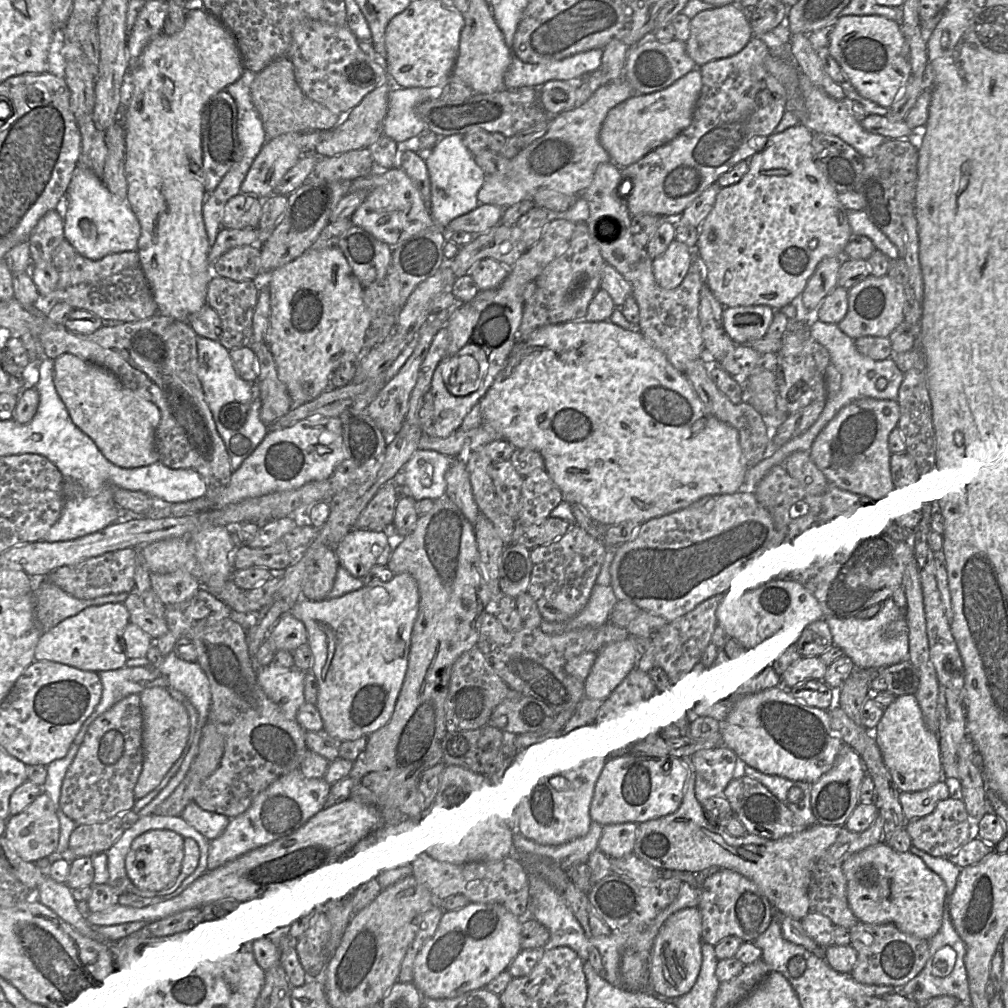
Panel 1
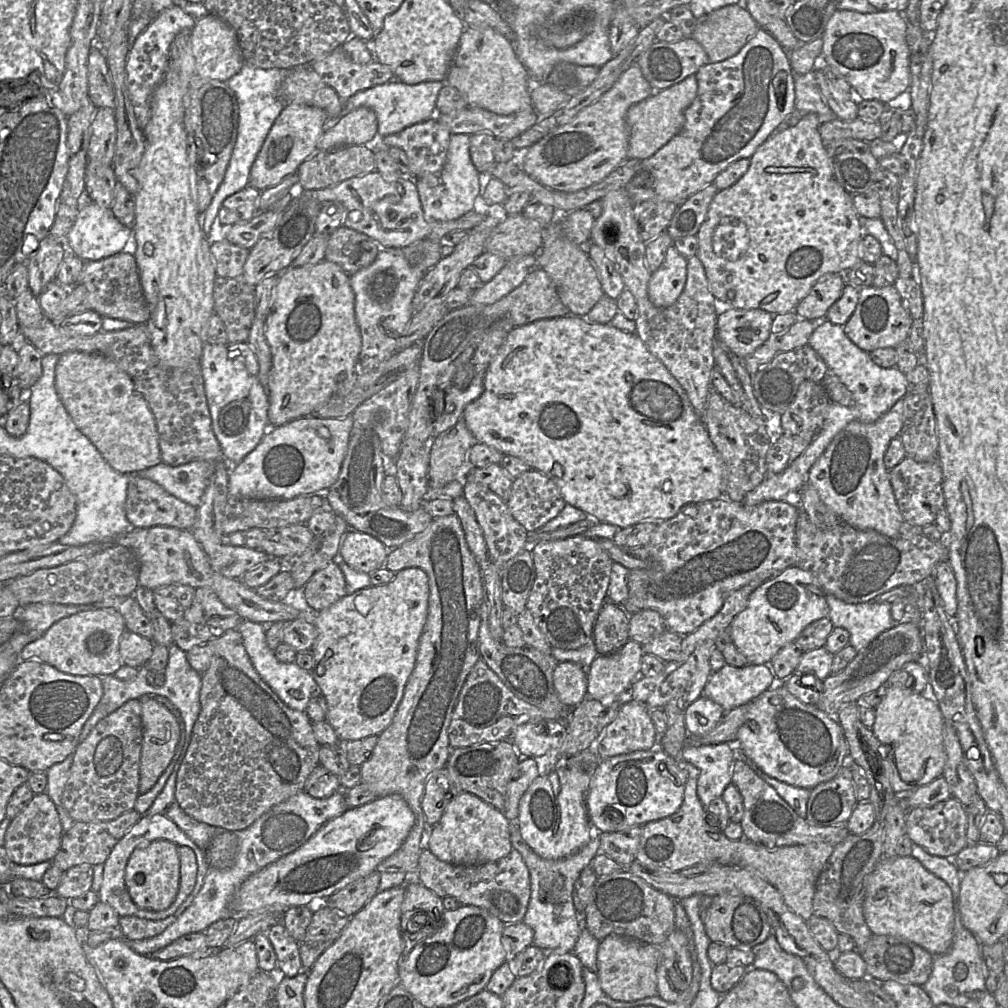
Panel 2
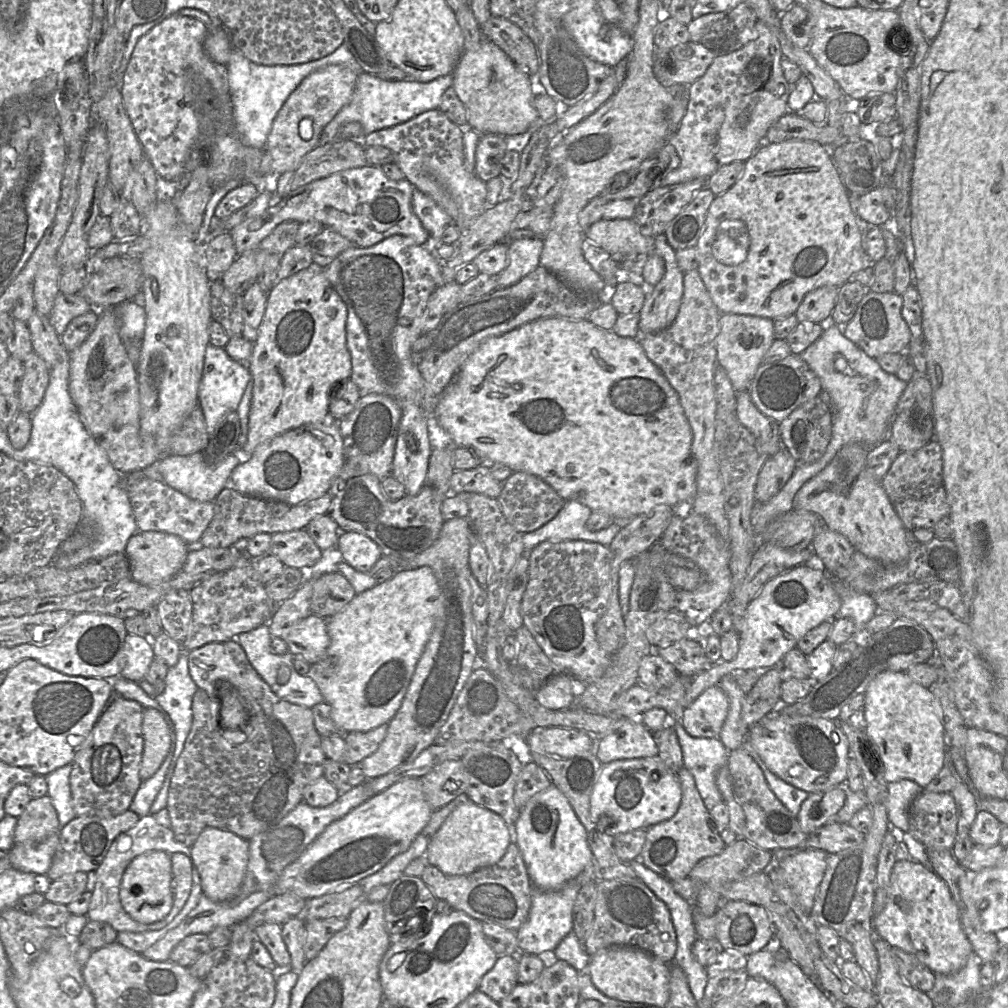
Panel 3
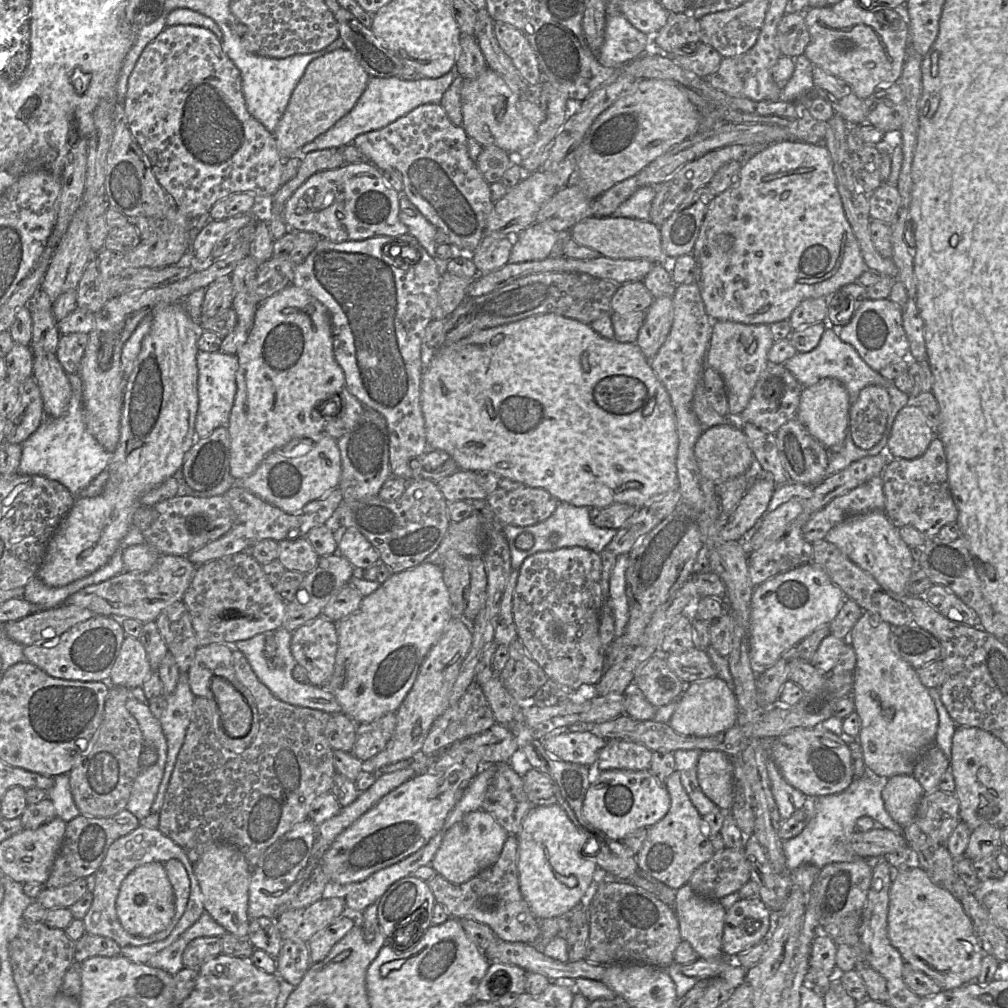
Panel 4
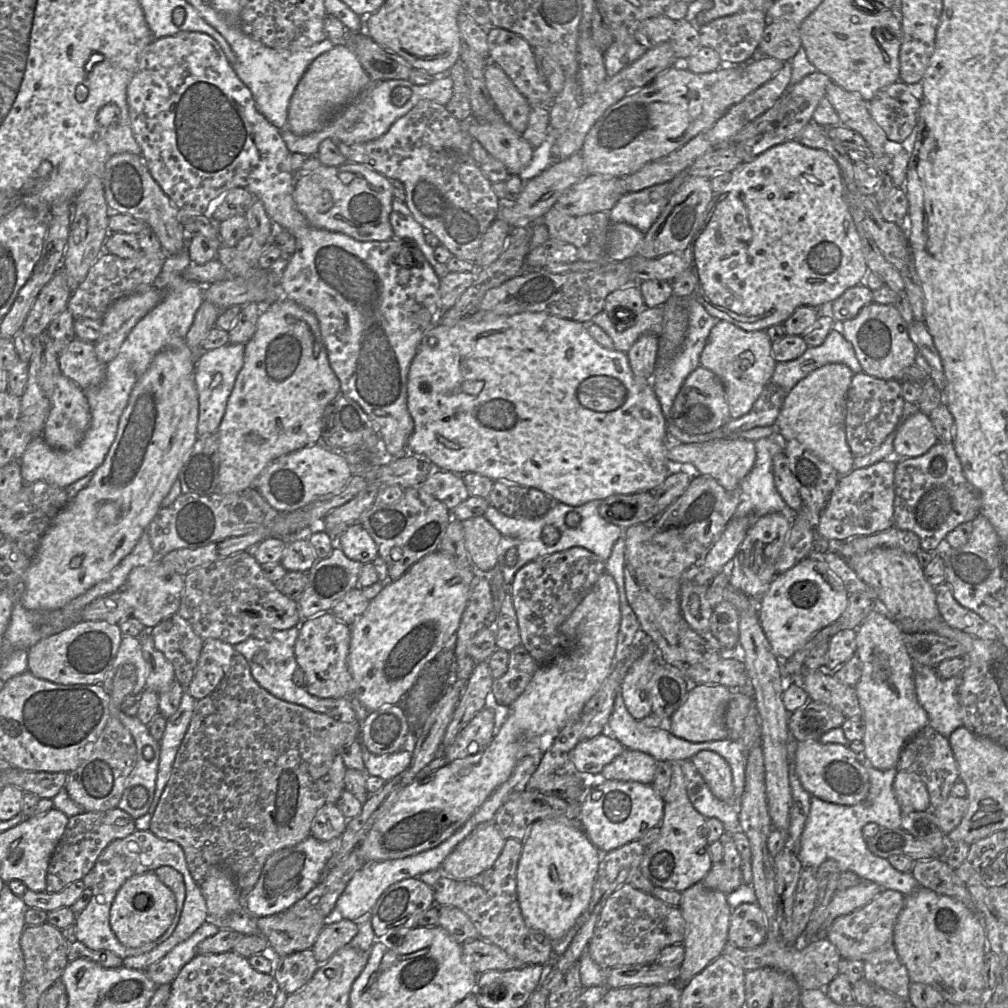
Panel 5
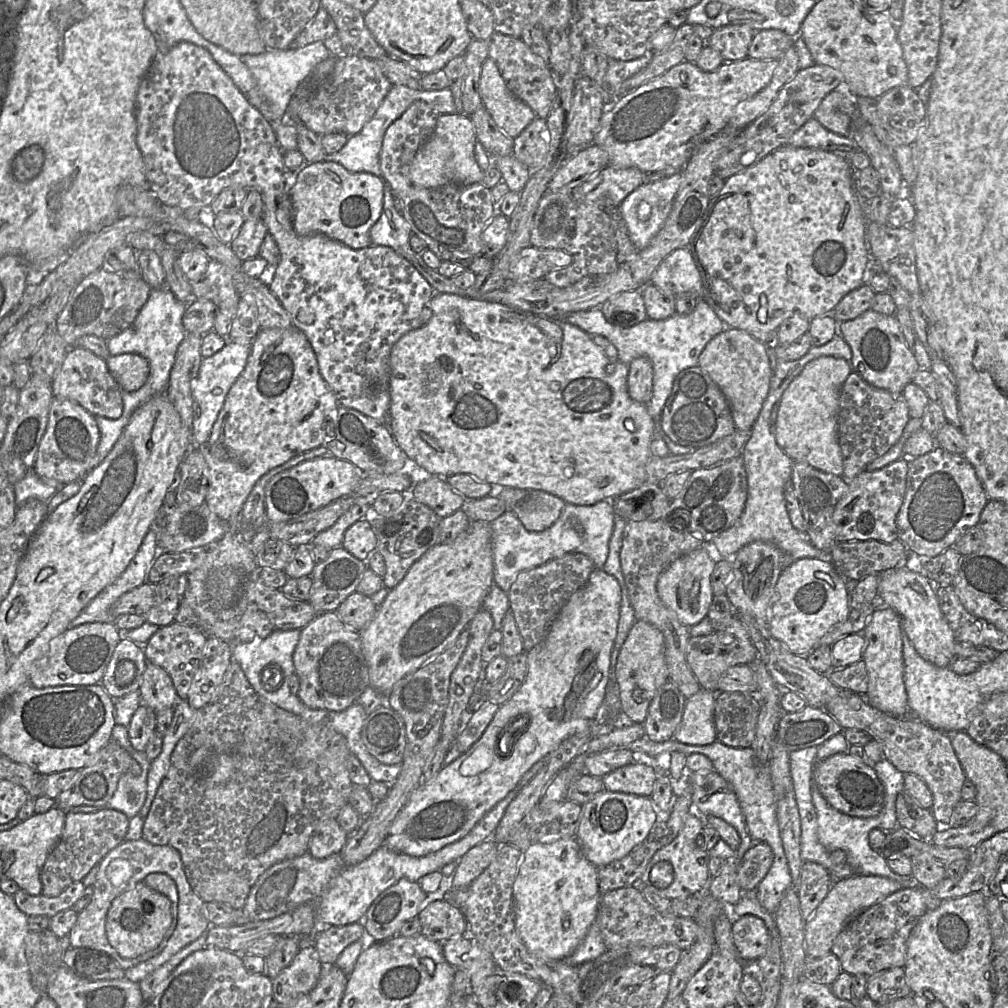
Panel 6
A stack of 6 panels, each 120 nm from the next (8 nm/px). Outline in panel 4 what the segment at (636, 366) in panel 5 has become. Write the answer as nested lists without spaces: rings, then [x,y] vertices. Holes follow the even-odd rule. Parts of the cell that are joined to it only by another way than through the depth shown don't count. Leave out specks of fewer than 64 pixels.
[[[672,296],[653,298],[645,311],[636,344],[647,360],[651,360],[665,341],[673,322]]]

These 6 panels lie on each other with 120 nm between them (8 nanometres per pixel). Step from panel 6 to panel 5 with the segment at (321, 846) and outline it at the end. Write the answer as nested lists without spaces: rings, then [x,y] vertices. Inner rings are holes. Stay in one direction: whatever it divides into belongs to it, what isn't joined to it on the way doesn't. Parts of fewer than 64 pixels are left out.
[[[334,803],[321,807],[312,822],[311,835],[319,841],[341,837],[346,830],[347,819]]]

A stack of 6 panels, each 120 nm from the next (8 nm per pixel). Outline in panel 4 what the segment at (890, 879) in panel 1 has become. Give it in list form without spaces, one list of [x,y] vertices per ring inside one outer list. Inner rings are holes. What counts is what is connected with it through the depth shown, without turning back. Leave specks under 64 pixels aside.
[[[919,866],[894,869],[889,891],[887,919],[888,938],[906,963],[935,980],[943,990],[950,990],[976,981],[983,957],[980,940],[971,919],[961,904],[945,889],[936,885]]]

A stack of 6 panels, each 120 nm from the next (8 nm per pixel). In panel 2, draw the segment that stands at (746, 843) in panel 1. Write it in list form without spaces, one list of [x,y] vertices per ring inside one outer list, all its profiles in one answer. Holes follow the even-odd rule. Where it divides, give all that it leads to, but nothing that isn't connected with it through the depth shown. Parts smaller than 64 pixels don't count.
[[[683,758],[678,759],[678,764],[687,773],[682,805],[673,815],[650,821],[642,826],[636,860],[651,870],[678,873],[701,863],[726,864],[752,870],[776,887],[789,908],[807,922],[813,915],[817,880],[834,846],[817,842],[768,848],[744,838],[730,840],[719,827],[712,827],[706,822],[706,809],[697,794],[699,769]]]

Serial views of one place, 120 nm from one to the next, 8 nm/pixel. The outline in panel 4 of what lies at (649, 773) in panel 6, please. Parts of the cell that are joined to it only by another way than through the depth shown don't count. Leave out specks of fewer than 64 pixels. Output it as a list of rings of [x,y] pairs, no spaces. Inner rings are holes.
[[[609,740],[597,757],[601,771],[649,770],[653,751],[646,746],[624,740]]]

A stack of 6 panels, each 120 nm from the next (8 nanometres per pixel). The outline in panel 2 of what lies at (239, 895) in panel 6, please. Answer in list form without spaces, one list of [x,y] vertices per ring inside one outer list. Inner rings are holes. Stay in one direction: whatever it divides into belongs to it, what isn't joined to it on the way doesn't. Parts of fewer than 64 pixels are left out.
[[[237,628],[228,630],[221,636],[213,638],[204,644],[209,645],[212,657],[208,669],[202,674],[200,712],[177,772],[174,804],[177,804],[187,815],[198,822],[209,824],[220,830],[238,833],[248,828],[273,806],[286,801],[302,790],[305,791],[304,786],[307,778],[320,765],[319,750],[321,745],[316,740],[312,727],[313,722],[309,719],[307,713],[287,706],[260,677],[246,652],[241,633]]]

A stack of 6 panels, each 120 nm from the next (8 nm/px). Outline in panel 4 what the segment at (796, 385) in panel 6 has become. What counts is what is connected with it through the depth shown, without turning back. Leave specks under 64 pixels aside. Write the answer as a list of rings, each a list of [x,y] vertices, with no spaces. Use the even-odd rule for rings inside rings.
[[[822,378],[813,385],[803,387],[795,416],[806,427],[808,432],[825,446],[829,453],[834,453],[841,449],[848,433],[849,411],[850,397],[844,385],[835,378]]]

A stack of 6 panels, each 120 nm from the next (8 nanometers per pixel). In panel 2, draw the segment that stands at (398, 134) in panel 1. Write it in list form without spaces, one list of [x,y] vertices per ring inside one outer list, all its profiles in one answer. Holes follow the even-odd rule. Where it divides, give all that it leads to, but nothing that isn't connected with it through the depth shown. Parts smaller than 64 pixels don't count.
[[[393,79],[385,84],[359,91],[342,102],[340,117],[358,107],[368,107],[376,113],[379,137],[395,134],[411,125],[434,117],[436,114],[437,97],[445,84],[446,81],[427,81],[410,85]]]

